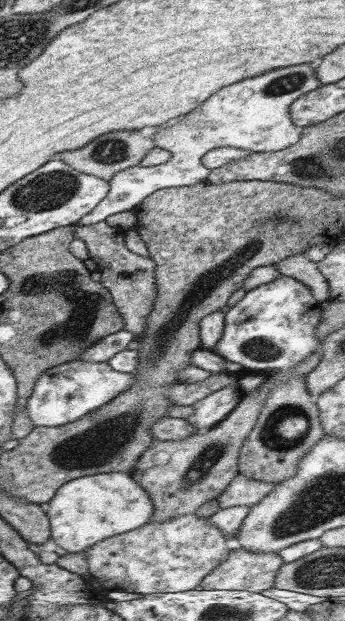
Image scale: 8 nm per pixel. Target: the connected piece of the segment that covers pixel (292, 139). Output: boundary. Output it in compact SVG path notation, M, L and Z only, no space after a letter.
M313 62L269 70L212 94L199 108L158 125L156 133L150 136L156 147L172 154L168 162L126 169L112 177L107 198L77 224L94 224L112 214L128 214L128 210L142 205L147 196L157 190L206 181L211 170L203 165L203 157L214 148L231 146L259 153L274 152L294 145L300 139L302 130L292 123L291 106L320 86L322 81Z

